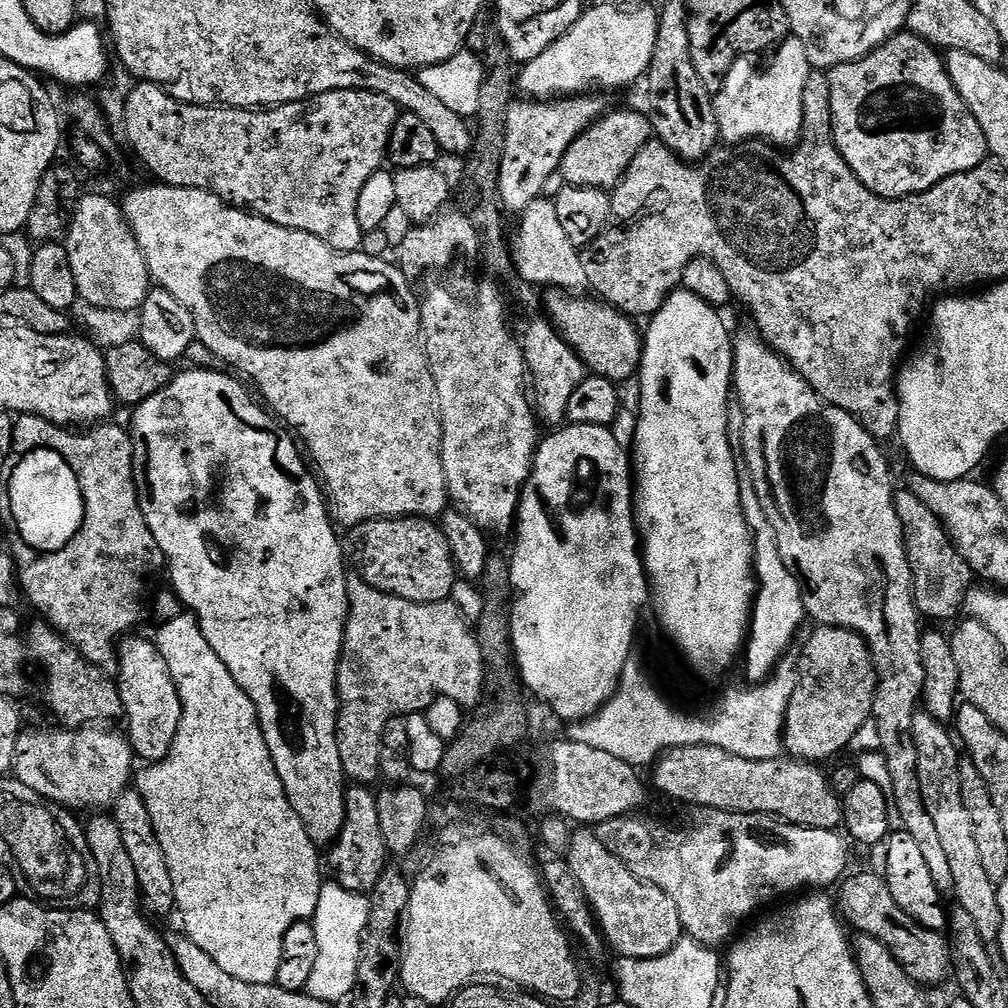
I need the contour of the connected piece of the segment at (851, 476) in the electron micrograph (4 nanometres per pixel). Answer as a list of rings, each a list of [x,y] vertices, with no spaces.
[[[749,330],[749,332],[740,332],[735,333],[733,342],[732,342],[732,383],[734,385],[734,396],[740,399],[740,408],[744,411],[744,452],[748,455],[748,462],[746,462],[746,468],[749,473],[752,475],[752,480],[754,484],[754,490],[758,494],[758,500],[761,503],[761,508],[766,514],[766,518],[770,526],[773,527],[773,534],[774,538],[776,539],[776,543],[774,545],[777,556],[782,558],[782,562],[786,567],[790,569],[794,569],[801,585],[803,588],[802,595],[804,597],[804,610],[807,616],[807,619],[810,621],[817,620],[815,623],[820,626],[827,626],[829,628],[845,628],[846,630],[850,630],[851,632],[856,632],[860,635],[861,638],[868,644],[869,650],[872,652],[872,660],[876,663],[876,678],[877,678],[877,686],[876,686],[876,693],[874,694],[874,706],[872,707],[872,715],[871,719],[874,721],[876,720],[876,736],[880,739],[880,744],[878,744],[878,751],[884,755],[886,758],[886,770],[890,770],[890,804],[891,807],[894,809],[894,816],[900,819],[899,827],[904,831],[906,834],[910,834],[910,838],[914,838],[914,843],[916,843],[920,849],[920,853],[922,854],[923,861],[926,862],[927,869],[930,870],[930,878],[934,880],[934,886],[938,888],[938,890],[942,894],[948,894],[952,892],[952,887],[954,886],[954,874],[950,871],[950,862],[946,859],[946,853],[944,853],[944,849],[942,847],[942,841],[938,838],[938,830],[934,827],[934,822],[930,819],[930,814],[926,814],[926,802],[922,802],[922,782],[918,782],[918,750],[914,746],[914,734],[912,733],[912,719],[914,718],[914,714],[918,710],[918,705],[921,703],[923,694],[924,694],[924,671],[922,670],[922,646],[920,645],[920,637],[922,635],[922,627],[920,628],[920,623],[922,623],[921,617],[918,615],[916,611],[916,598],[912,595],[912,571],[910,570],[910,562],[908,561],[908,551],[906,550],[906,546],[904,545],[904,527],[902,526],[902,522],[898,518],[898,510],[896,509],[896,497],[894,495],[894,487],[892,488],[892,472],[888,469],[888,460],[884,457],[884,452],[881,445],[878,443],[876,439],[874,439],[869,432],[863,428],[863,426],[857,422],[857,420],[850,415],[849,412],[846,410],[842,410],[841,408],[835,408],[832,404],[828,404],[820,397],[820,395],[810,387],[808,383],[802,379],[794,369],[792,369],[789,365],[787,360],[783,360],[780,355],[773,349],[771,346],[766,343],[764,339],[760,337],[760,333],[755,330]]]

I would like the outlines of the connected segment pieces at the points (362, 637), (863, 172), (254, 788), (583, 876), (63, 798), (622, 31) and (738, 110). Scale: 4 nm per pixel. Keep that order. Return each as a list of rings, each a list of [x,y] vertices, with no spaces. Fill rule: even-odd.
[[[359,578],[349,579],[348,582],[348,621],[344,624],[344,645],[340,651],[340,665],[336,675],[336,692],[340,696],[340,713],[336,715],[336,737],[338,738],[338,754],[342,758],[345,777],[349,781],[360,786],[375,785],[375,780],[381,779],[380,775],[380,747],[382,746],[382,734],[391,720],[407,717],[414,712],[424,712],[436,701],[437,696],[445,696],[454,702],[458,702],[461,708],[471,710],[484,696],[484,672],[486,665],[483,660],[482,650],[479,649],[473,625],[464,619],[459,609],[455,607],[451,599],[433,604],[415,604],[409,600],[403,600],[397,596],[391,596],[385,592],[379,592],[374,586],[370,586]]]
[[[901,30],[893,34],[886,43],[879,44],[869,56],[864,56],[849,64],[839,64],[838,67],[831,69],[827,73],[827,78],[830,88],[830,110],[832,111],[832,139],[837,150],[842,154],[842,158],[850,166],[852,173],[874,194],[887,200],[901,200],[904,196],[917,196],[920,192],[930,190],[938,182],[942,182],[954,174],[974,170],[989,159],[986,134],[982,134],[982,126],[978,126],[978,118],[974,118],[974,114],[970,114],[966,102],[962,102],[954,82],[948,77],[945,57],[915,33]]]
[[[181,614],[173,620],[163,621],[159,625],[160,633],[154,636],[156,649],[166,658],[166,666],[170,666],[170,674],[174,678],[174,686],[182,702],[182,716],[178,722],[178,730],[170,750],[164,760],[149,763],[144,773],[134,780],[135,791],[146,802],[146,810],[150,810],[150,822],[154,822],[154,834],[158,834],[158,842],[162,842],[162,854],[166,854],[166,866],[170,866],[170,878],[174,882],[175,911],[180,912],[184,919],[183,935],[189,936],[194,946],[210,954],[212,961],[230,978],[238,978],[241,982],[254,984],[275,984],[278,966],[282,962],[282,942],[286,938],[286,930],[300,920],[311,921],[316,914],[318,898],[322,894],[320,888],[320,860],[316,857],[317,845],[312,843],[310,834],[306,834],[306,826],[302,826],[302,818],[294,814],[294,806],[286,798],[286,790],[282,786],[282,778],[278,778],[278,770],[274,766],[274,758],[270,758],[270,750],[266,746],[266,738],[260,729],[260,719],[256,713],[254,702],[234,682],[230,670],[214,650],[210,650],[210,642],[202,634],[199,623],[191,614]]]
[[[580,830],[573,835],[572,844],[569,846],[566,859],[574,878],[578,882],[584,896],[588,899],[589,906],[592,907],[592,913],[596,916],[596,922],[600,925],[600,931],[606,941],[609,949],[613,948],[620,958],[634,958],[635,960],[645,960],[646,958],[658,958],[666,954],[682,939],[682,929],[678,910],[658,886],[647,884],[646,881],[637,878],[634,873],[621,862],[616,855],[607,846],[602,839],[595,836],[595,831]]]
[[[96,726],[75,730],[55,727],[40,728],[37,732],[21,731],[16,743],[15,779],[22,781],[25,788],[69,810],[104,810],[115,804],[134,776],[134,753],[127,735],[99,732],[101,729]]]
[[[651,3],[645,4],[596,4],[589,7],[569,26],[557,40],[538,58],[527,61],[518,72],[518,88],[525,97],[536,102],[544,102],[549,98],[568,98],[573,94],[582,94],[587,90],[596,90],[601,84],[604,88],[624,88],[636,79],[643,77],[651,66],[655,40],[658,38],[659,15]]]
[[[788,38],[772,54],[765,68],[755,68],[752,64],[745,68],[734,66],[719,85],[714,103],[716,125],[720,128],[723,143],[740,144],[743,140],[764,139],[777,144],[780,150],[787,144],[800,143],[800,133],[804,131],[806,78],[814,71],[808,60],[808,47],[801,40]]]

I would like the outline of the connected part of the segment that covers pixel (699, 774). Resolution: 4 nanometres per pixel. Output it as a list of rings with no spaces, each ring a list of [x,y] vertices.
[[[703,744],[694,748],[675,748],[673,752],[666,752],[659,760],[656,761],[651,769],[652,780],[656,783],[656,788],[660,792],[665,792],[672,800],[678,800],[682,804],[693,804],[696,808],[712,808],[713,813],[717,812],[763,812],[766,816],[775,816],[782,820],[787,820],[789,824],[804,824],[808,828],[828,828],[836,830],[843,825],[844,822],[844,806],[841,797],[838,795],[835,788],[832,787],[832,781],[827,775],[824,776],[819,772],[815,763],[806,760],[797,760],[795,758],[777,758],[774,760],[751,760],[750,758],[738,758],[722,750],[721,748],[711,748]]]

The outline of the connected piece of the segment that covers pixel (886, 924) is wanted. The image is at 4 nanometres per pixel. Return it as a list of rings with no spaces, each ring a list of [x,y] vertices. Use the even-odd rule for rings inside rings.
[[[854,872],[845,875],[834,892],[834,903],[843,923],[849,929],[856,928],[852,930],[861,936],[878,938],[878,942],[882,942],[882,946],[886,946],[886,950],[894,954],[898,966],[902,966],[902,970],[916,984],[927,986],[949,979],[952,956],[945,937],[939,932],[923,928],[918,922],[914,922],[914,918],[907,916],[902,906],[894,902],[894,894],[890,894],[890,886],[884,881],[883,875]]]

